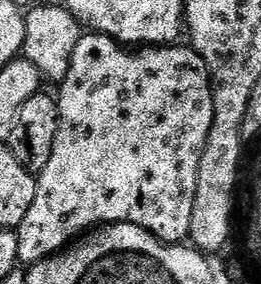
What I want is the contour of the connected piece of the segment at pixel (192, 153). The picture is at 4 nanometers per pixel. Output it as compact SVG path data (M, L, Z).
M82 33L79 44L75 44L75 56L71 56L71 68L67 68L67 76L59 83L61 94L56 95L59 108L59 132L55 136L55 148L51 148L51 160L36 175L37 191L35 201L27 216L23 216L23 224L16 228L19 244L18 263L26 267L35 266L44 258L66 249L74 240L80 239L86 232L115 222L130 222L142 226L161 242L181 244L191 232L191 212L195 208L195 188L199 184L199 160L203 156L203 148L207 144L207 136L211 132L211 124L215 116L213 103L213 80L207 72L207 64L194 52L188 44L174 44L156 48L129 49L106 34Z

